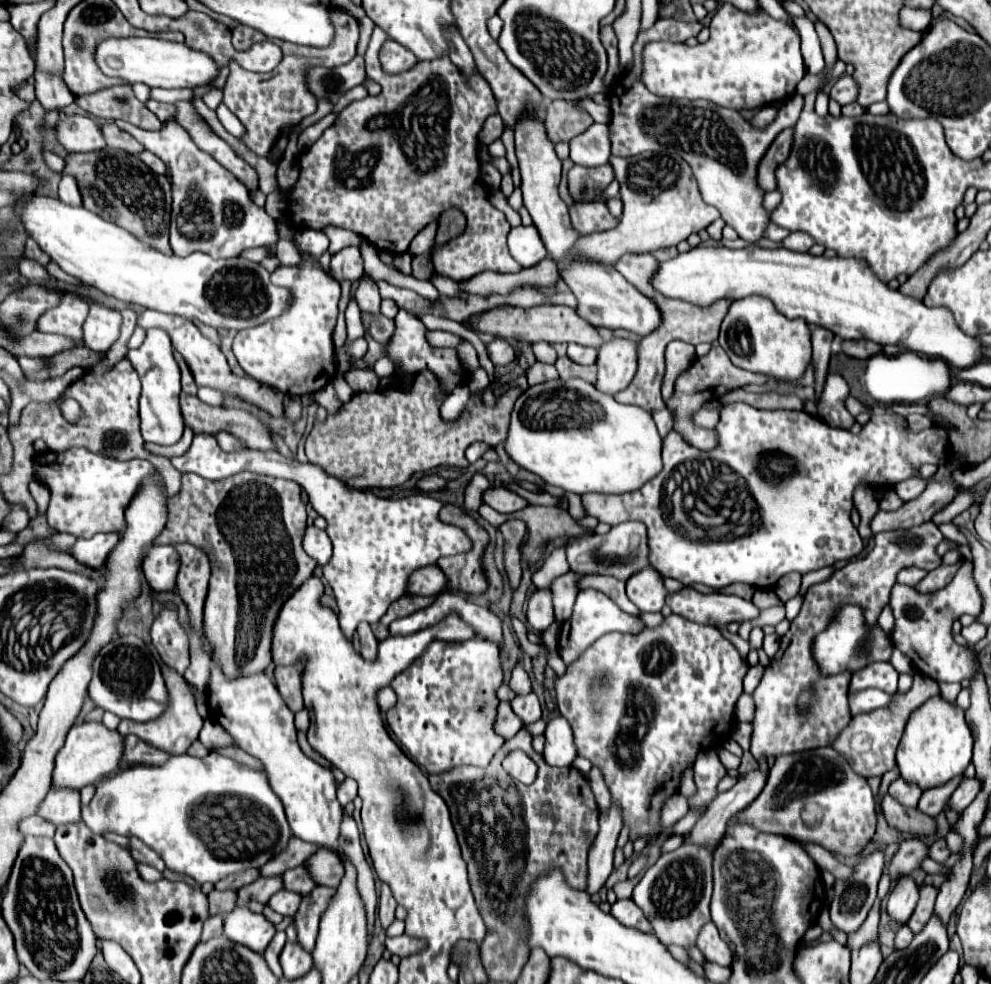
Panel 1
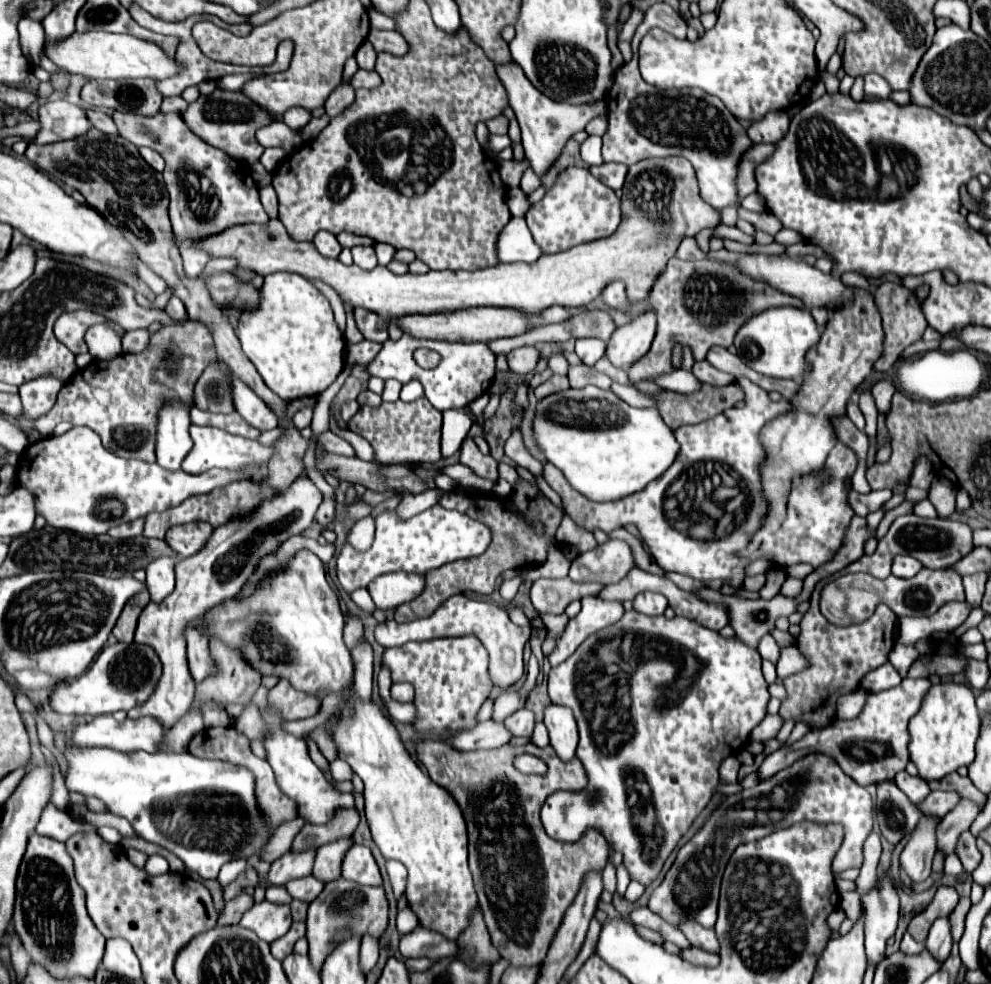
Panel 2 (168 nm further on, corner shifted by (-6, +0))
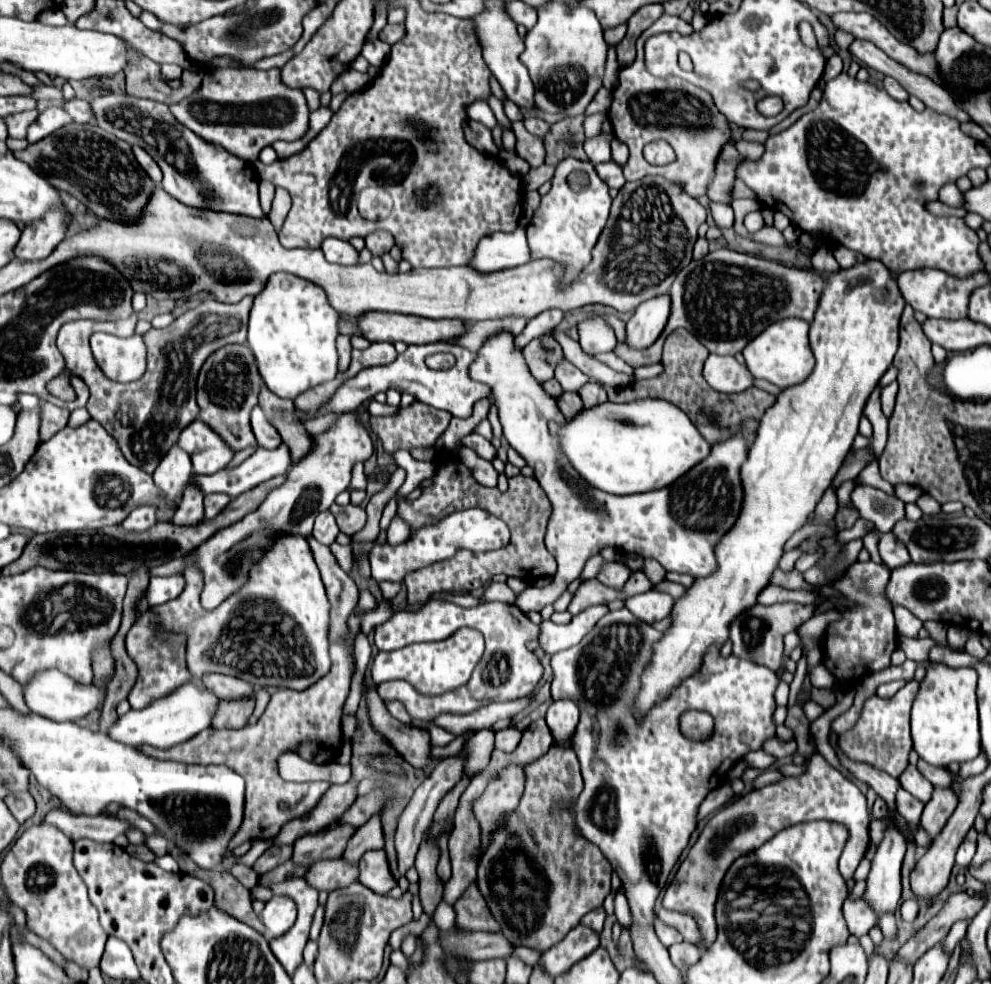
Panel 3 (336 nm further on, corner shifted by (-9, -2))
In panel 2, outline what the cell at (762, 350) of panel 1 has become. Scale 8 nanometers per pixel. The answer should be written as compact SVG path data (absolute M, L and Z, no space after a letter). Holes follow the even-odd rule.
M773 307L755 317L751 317L735 337L735 349L741 361L751 369L767 377L779 379L801 379L807 371L805 353L819 341L821 333L815 325L815 319L807 309L797 307Z

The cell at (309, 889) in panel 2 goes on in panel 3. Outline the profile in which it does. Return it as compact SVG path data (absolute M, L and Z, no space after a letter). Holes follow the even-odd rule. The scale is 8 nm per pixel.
M342 859L318 861L304 875L306 883L316 891L334 891L340 887L348 887L356 881L356 865L348 865Z

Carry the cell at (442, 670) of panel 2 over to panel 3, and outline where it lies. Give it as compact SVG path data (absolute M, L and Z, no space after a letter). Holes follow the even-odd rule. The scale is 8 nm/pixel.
M460 629L452 637L434 643L414 643L404 649L378 653L372 663L374 683L384 683L392 679L404 679L412 683L424 695L442 695L466 685L472 677L474 667L484 655L484 637L476 629Z

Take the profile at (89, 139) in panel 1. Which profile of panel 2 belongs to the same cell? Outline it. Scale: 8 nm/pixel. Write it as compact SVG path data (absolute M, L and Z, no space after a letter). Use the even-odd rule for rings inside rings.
M47 101L39 107L39 131L33 137L33 143L45 145L65 139L75 139L89 131L87 115L81 107L67 101Z

